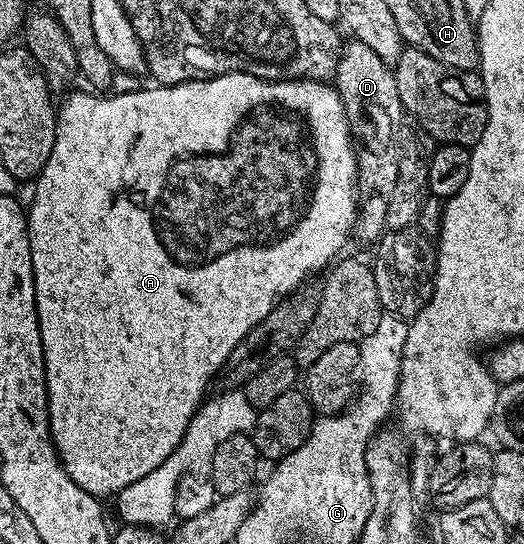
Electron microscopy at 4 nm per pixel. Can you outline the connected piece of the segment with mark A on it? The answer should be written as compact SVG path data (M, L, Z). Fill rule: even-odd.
M231 71L228 75L214 75L211 77L197 77L191 83L180 83L177 87L165 87L152 85L152 88L141 89L136 92L124 94L109 94L105 97L100 93L89 93L87 90L76 91L63 96L64 104L59 104L56 112L56 136L54 137L54 149L50 149L50 157L42 169L42 173L34 180L36 192L32 195L32 207L27 208L28 236L30 237L30 257L32 258L32 272L34 273L34 293L36 294L36 312L38 313L38 325L42 337L42 353L44 354L44 372L46 373L46 385L48 386L48 420L50 421L50 433L56 446L58 457L70 473L74 485L78 485L86 493L97 497L115 497L119 491L126 489L126 485L134 485L141 477L146 477L153 469L158 469L174 449L182 441L190 421L200 409L201 403L206 398L208 383L215 380L220 374L220 367L230 357L234 345L250 333L259 323L265 319L276 306L281 297L287 297L305 282L304 279L311 271L323 272L341 254L340 250L348 243L348 238L353 238L353 227L357 213L357 148L354 146L353 131L348 124L347 114L344 112L343 101L335 86L319 79L259 79L246 73Z

